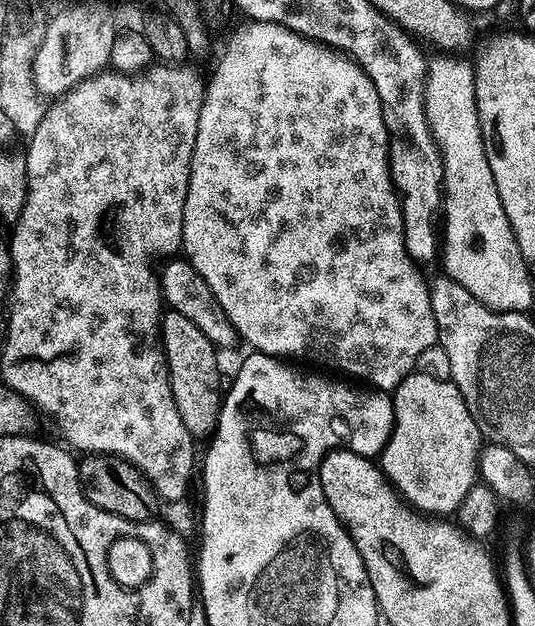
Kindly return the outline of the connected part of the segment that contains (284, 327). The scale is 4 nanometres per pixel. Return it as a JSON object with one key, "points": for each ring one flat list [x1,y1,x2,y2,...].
{"points":[[250,20,250,21,247,21,247,22,246,22,246,23,245,23,245,24,246,24,246,25,247,25,247,26,242,26,242,27,240,27,240,28,239,28,239,30,238,30,238,31,236,31,236,32,235,32,235,34,234,34,234,35,232,35,232,36,231,36,231,38,230,38,230,43,228,43,228,44,227,44,227,46,226,46,226,51,224,51,224,52,223,52,223,54,222,54,222,55,220,55,220,56,219,56,219,58,218,58,218,67,216,67,216,68,215,68,215,70,214,70,214,76,213,76,213,77,212,77,212,78,211,78,211,80,210,80,210,78,209,78,209,80,208,80,208,85,207,85,207,86,206,86,206,87,205,87,205,89,206,89,206,98,205,98,205,99,203,99,203,101,202,101,202,107,201,107,201,108,200,108,200,124,199,124,199,125,198,125,198,127,197,127,197,128,196,128,196,148,195,148,195,149,194,149,194,151,193,151,193,152,192,152,192,164,191,164,191,165,190,165,190,183,189,183,189,184,188,184,188,196,187,196,187,197,186,197,186,199,185,199,185,200,184,200,184,212,183,212,183,213,182,213,182,249,181,249,181,253,182,253,182,254,183,254,183,255,184,255,184,257,185,257,185,259,186,259,186,261,187,261,187,262,190,262,190,263,191,263,191,264,192,264,192,268,196,268,196,272,200,272,200,276,204,276,204,284,208,284,208,288,212,288,212,296,213,296,213,297,214,297,214,299,215,299,215,300,216,300,216,301,218,301,218,303,219,303,219,304,220,304,220,308,221,308,221,309,222,309,222,311,223,311,223,312,224,312,224,316,228,316,228,320,229,320,229,321,230,321,230,322,231,322,231,323,232,323,232,325,233,325,233,326,234,326,234,331,236,331,236,332,237,332,237,333,238,333,238,336,239,336,239,339,241,339,241,341,242,341,242,342,243,342,243,343,244,343,244,342,245,342,245,341,246,341,246,342,247,342,247,344,248,344,248,345,250,345,250,348,253,348,253,349,254,349,254,350,255,350,255,351,257,351,257,353,259,353,259,354,268,354,268,355,271,355,271,356,273,356,273,357,275,357,275,358,281,358,281,359,283,359,283,360,295,360,295,359,294,359,294,358,302,358,302,357,304,357,304,356,305,356,305,354,306,354,306,353,308,353,308,352,309,352,309,350,310,350,310,354,311,354,311,356,312,356,312,357,314,357,314,358,315,358,315,360,316,360,316,361,318,361,318,362,327,362,327,364,328,364,328,365,330,365,330,366,335,366,335,368,336,368,336,369,338,369,338,370,343,370,343,372,344,372,344,373,346,373,346,374,351,374,351,376,350,376,350,375,346,375,346,376,349,376,349,377,350,377,350,378,351,378,351,379,354,379,354,378,363,378,363,380,364,380,364,381,366,381,366,382,363,382,363,383,366,383,366,384,369,384,369,385,370,385,370,386,371,386,371,387,373,387,373,389,376,389,376,390,381,390,381,391,383,391,383,392,393,392,393,390,395,390,395,388,397,388,397,386,398,386,398,385,400,385,400,383,401,383,401,382,402,382,402,381,404,381,404,379,406,379,406,378,407,378,407,376,408,376,408,375,410,375,410,373,411,373,411,372,412,372,412,371,413,371,413,370,414,370,414,369,415,369,415,367,417,367,417,366,418,366,418,365,419,365,419,364,417,364,417,362,418,362,418,361,420,361,420,360,421,360,421,358,422,358,422,353,424,353,424,352,425,352,425,350,430,350,430,349,432,349,432,348,433,348,433,349,435,349,435,346,436,346,436,343,437,343,437,340,438,340,438,329,437,329,437,328,436,328,436,316,435,316,435,315,434,315,434,313,433,313,433,312,432,312,432,300,431,300,431,299,430,299,430,288,429,288,429,285,428,285,428,282,427,282,427,279,425,279,425,280,424,280,424,279,422,279,422,274,421,274,421,272,420,272,420,271,418,271,418,270,421,270,421,269,419,269,419,267,418,267,418,266,417,266,417,265,416,265,416,264,415,264,415,263,414,263,414,262,413,262,413,261,412,261,412,260,411,260,411,259,410,259,410,257,409,257,409,256,408,256,408,252,407,252,407,251,406,251,406,245,405,245,405,244,404,244,404,224,403,224,403,223,402,223,402,203,401,203,401,202,399,202,399,201,398,201,398,192,397,192,397,190,395,190,395,189,394,189,394,179,393,179,393,177,392,177,392,171,391,171,391,169,390,169,390,159,389,159,389,157,388,157,388,155,389,155,389,154,390,154,390,153,391,153,391,150,392,150,392,147,390,147,390,134,389,134,389,132,388,132,388,131,386,131,386,126,387,126,387,127,388,127,388,119,387,119,387,117,386,117,386,115,385,115,385,113,384,113,384,111,383,111,383,108,382,108,382,101,381,101,381,100,380,100,380,96,379,96,379,95,378,95,378,93,377,93,377,92,376,92,376,88,375,88,375,87,374,87,374,85,373,85,373,84,372,84,372,80,368,80,368,76,367,76,367,75,366,75,366,73,364,73,364,71,362,71,362,69,361,69,361,68,359,68,359,66,357,66,357,65,356,65,356,63,354,63,354,59,352,59,352,58,348,58,348,57,346,57,346,56,345,56,345,55,344,55,344,54,342,54,342,53,340,53,340,52,337,52,337,51,334,51,334,50,331,50,331,49,330,49,330,48,329,48,329,47,326,47,326,46,324,46,324,45,322,45,322,43,321,43,321,42,314,42,314,41,313,41,313,40,311,40,311,39,310,39,310,38,305,38,305,37,304,37,304,35,302,35,302,34,297,34,297,32,296,32,296,31,294,31,294,30,289,30,289,28,288,28,288,27,287,27,287,26,281,26,281,25,280,25,280,24,276,24,276,23,275,23,275,22,256,22,256,21,253,21,253,20]]}

